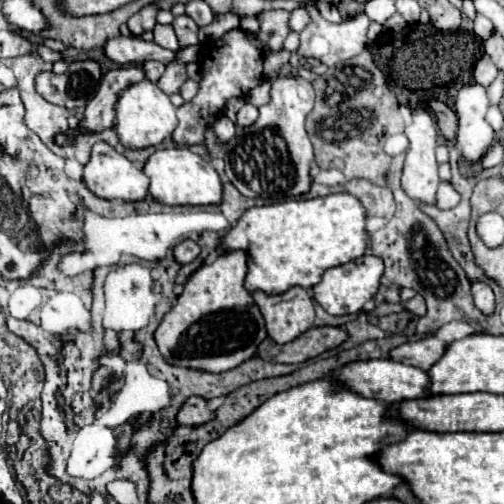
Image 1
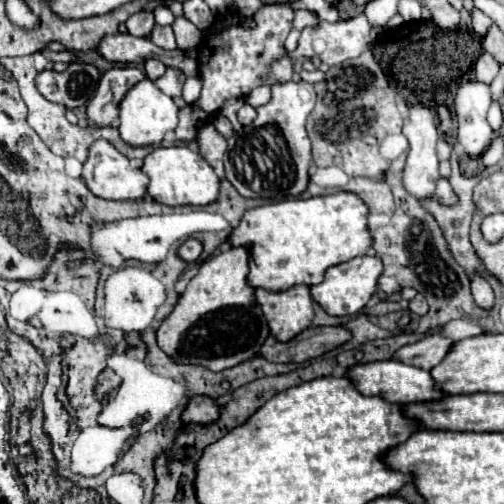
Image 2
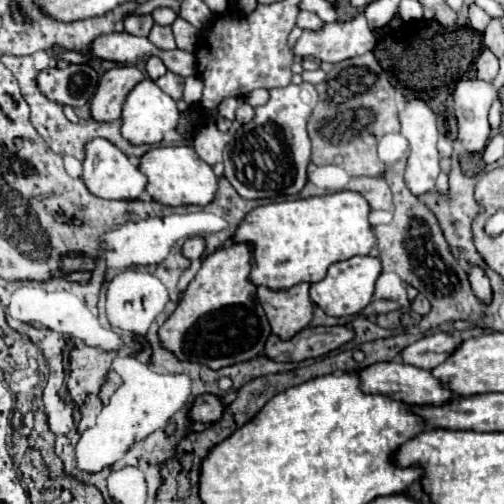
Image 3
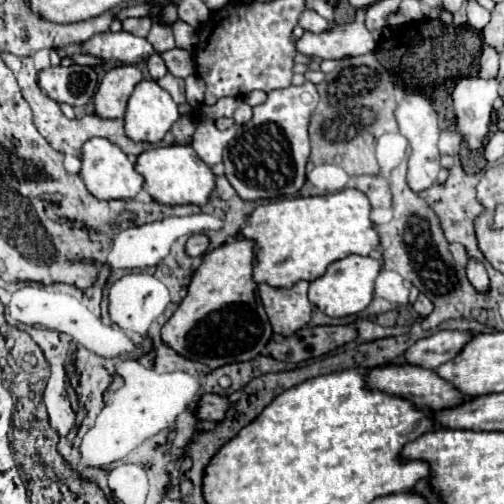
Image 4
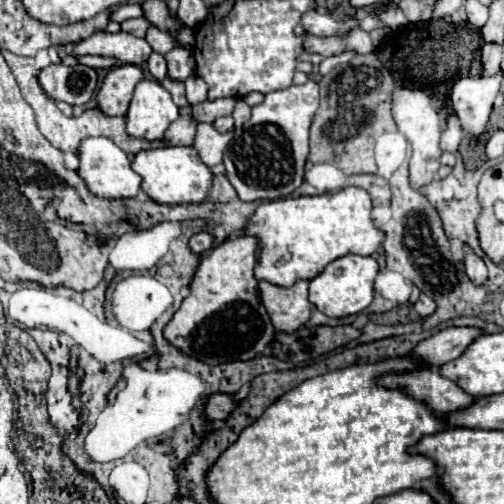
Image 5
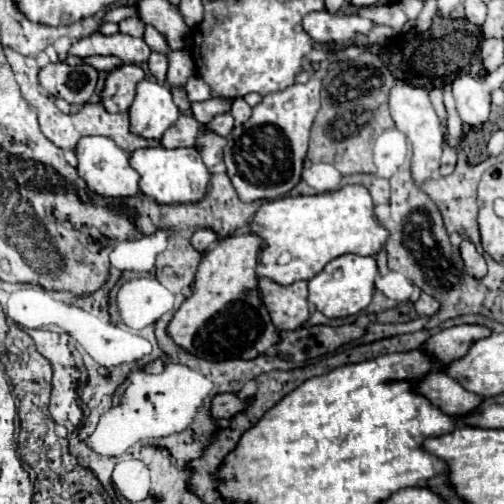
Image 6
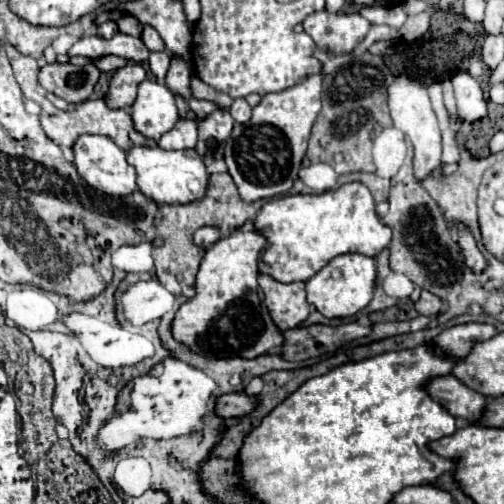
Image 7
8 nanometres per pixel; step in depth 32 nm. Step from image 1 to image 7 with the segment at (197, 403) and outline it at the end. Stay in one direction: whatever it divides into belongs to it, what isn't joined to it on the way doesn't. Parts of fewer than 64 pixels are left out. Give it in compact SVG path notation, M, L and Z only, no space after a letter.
M234 392L234 394L224 394L216 402L216 414L222 418L236 418L236 416L246 416L256 408L256 396L248 396L244 392Z

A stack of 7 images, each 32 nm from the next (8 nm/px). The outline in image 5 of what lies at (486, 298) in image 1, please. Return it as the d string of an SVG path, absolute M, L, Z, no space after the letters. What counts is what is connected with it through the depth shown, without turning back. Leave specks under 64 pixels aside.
M464 244L464 264L466 264L466 274L468 274L476 284L486 282L486 278L488 278L486 264L484 264L484 260L482 260L478 254L474 254L474 250L472 250L468 244Z

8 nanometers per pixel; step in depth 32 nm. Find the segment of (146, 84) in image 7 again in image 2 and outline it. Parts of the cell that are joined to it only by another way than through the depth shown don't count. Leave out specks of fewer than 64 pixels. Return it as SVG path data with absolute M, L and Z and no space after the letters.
M152 80L138 82L120 102L120 136L130 146L158 146L166 132L178 126L178 108L170 96L166 96Z

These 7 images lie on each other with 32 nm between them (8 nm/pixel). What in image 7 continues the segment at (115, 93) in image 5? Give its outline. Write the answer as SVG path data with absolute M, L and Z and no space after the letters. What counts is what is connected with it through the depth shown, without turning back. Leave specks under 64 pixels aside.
M130 62L124 68L116 70L116 74L112 76L112 82L110 82L108 106L124 108L124 106L132 104L136 100L138 86L144 80L146 80L146 70L136 62Z

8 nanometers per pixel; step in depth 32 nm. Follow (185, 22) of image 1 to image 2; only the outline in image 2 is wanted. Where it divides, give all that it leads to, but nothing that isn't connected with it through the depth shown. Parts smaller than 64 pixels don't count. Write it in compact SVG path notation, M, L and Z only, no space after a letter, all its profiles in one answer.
M184 16L177 17L172 24L172 30L176 34L176 44L180 50L188 52L198 46L198 28L186 20Z

